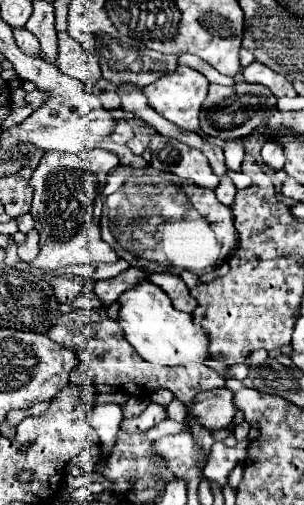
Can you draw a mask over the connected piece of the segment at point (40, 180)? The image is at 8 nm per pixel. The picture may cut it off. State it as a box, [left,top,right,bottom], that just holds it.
[29,149,119,281]

